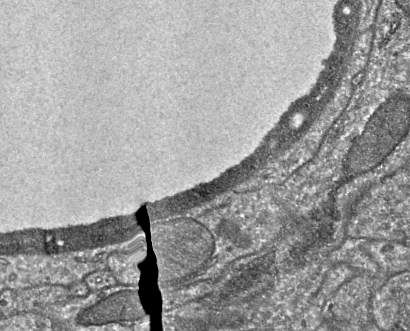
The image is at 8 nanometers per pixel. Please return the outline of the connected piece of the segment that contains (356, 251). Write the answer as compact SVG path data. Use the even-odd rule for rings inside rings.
M346 237L343 243L328 254L333 265L346 263L358 272L369 274L371 277L380 272L377 263L363 250L363 245L369 239Z

